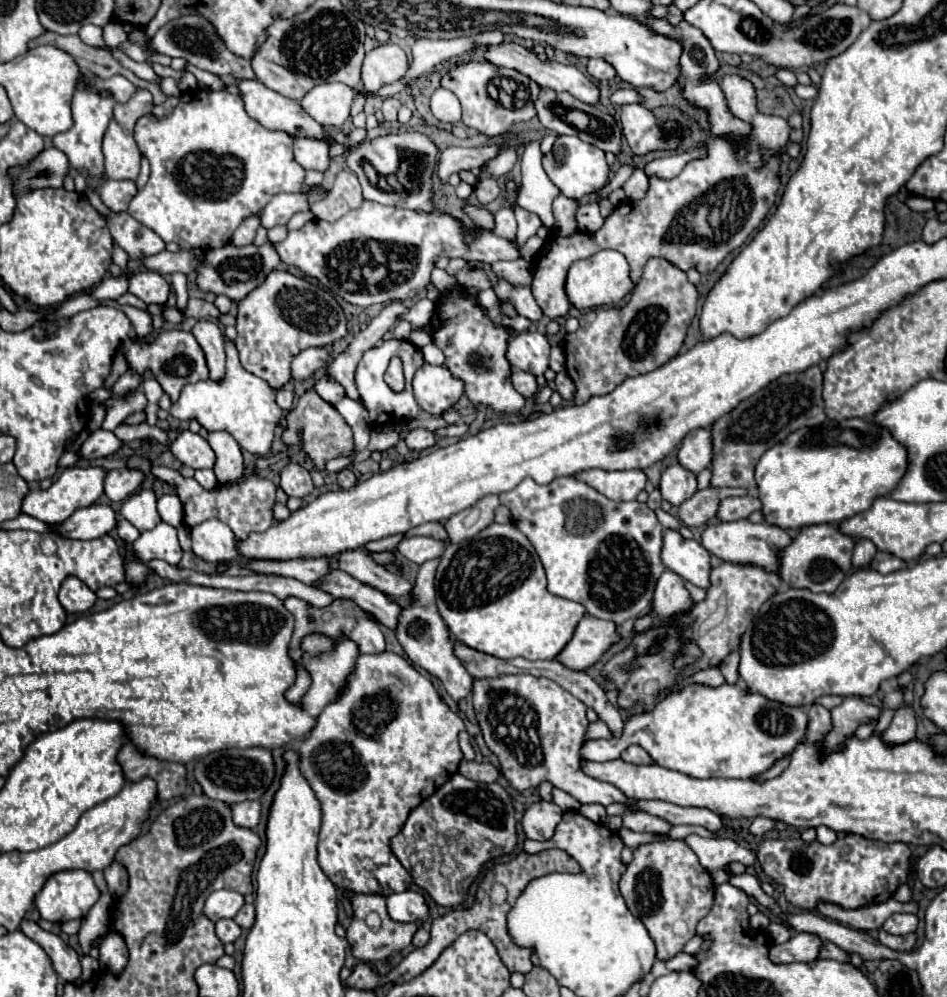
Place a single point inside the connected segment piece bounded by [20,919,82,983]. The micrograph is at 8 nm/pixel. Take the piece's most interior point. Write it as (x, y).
(66, 962)

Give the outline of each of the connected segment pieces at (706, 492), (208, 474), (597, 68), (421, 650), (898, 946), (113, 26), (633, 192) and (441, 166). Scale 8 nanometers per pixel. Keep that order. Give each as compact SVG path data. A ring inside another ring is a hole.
M706 487L678 507L678 517L688 527L706 525L716 517L716 509L722 499L734 495L746 495L746 493L748 489L740 489L740 487Z
M200 469L200 471L196 471L196 475L194 475L194 479L208 491L214 491L214 487L218 487L218 479L216 479L216 475L210 471L210 469Z
M590 59L588 61L588 73L598 79L598 81L604 81L604 79L614 79L616 77L616 71L610 63L606 63L604 59Z
M440 557L426 561L420 567L418 577L416 577L416 585L414 585L414 599L418 599L418 603L414 603L414 607L402 609L402 623L398 623L396 637L398 637L400 645L404 647L406 655L416 665L424 667L428 673L438 677L442 681L442 685L446 687L448 695L456 703L460 703L470 693L470 679L472 677L466 671L466 667L462 667L462 663L458 663L458 659L454 659L454 643L450 643L450 633L446 629L446 623L434 605L434 575L436 575L438 563L440 563Z
M878 929L878 941L894 951L912 951L912 947L916 945L916 935L910 933L904 937L896 937L896 935L886 933L884 929Z
M108 23L108 25L104 27L104 41L106 41L108 47L118 49L118 45L126 41L126 33L124 33L122 25L120 25L120 23Z
M636 169L632 173L632 177L624 183L622 189L626 193L626 199L630 199L630 201L642 199L646 195L646 191L648 191L648 177L646 177L646 173L642 169Z
M486 145L486 147L448 147L440 151L440 161L438 161L438 177L442 181L448 181L452 173L458 173L462 169L474 169L484 165L484 153L500 153L500 145Z

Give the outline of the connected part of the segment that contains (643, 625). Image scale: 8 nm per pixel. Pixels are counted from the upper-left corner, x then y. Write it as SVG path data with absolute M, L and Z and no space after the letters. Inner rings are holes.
M666 569L656 583L652 613L638 619L634 631L646 631L648 627L668 623L668 617L672 617L680 611L688 611L692 607L692 603L694 601L690 599L688 591L684 589L684 579L678 573Z

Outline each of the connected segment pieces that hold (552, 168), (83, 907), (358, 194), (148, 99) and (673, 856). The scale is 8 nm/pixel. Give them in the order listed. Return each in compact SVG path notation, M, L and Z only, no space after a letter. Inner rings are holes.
M558 135L550 155L544 155L542 163L544 163L548 177L554 181L554 185L570 199L582 199L584 195L596 193L598 189L602 189L608 183L608 163L606 163L604 151L590 143L584 143L576 135L572 135L572 137Z
M60 871L54 873L36 895L40 917L54 923L82 919L98 901L100 891L88 871Z
M342 171L338 173L336 183L328 191L328 195L312 205L312 213L316 219L338 221L348 211L358 209L362 201L364 197L362 197L362 187L358 183L358 177L352 171Z
M138 89L134 93L134 97L126 103L116 103L114 105L114 113L112 113L112 121L104 133L104 143L102 143L102 151L104 151L104 175L108 179L132 179L136 181L138 173L140 173L140 159L142 153L134 141L134 125L142 115L148 115L152 108L153 96L150 91Z
M656 841L648 845L640 845L634 849L634 861L628 865L626 873L620 879L620 893L628 905L628 909L644 923L650 937L656 943L658 959L668 961L682 951L688 939L696 935L696 923L704 919L714 903L714 883L710 873L700 865L696 853L684 841Z

